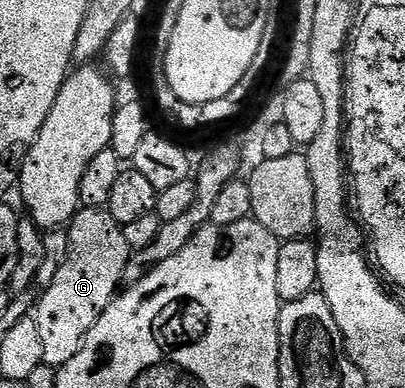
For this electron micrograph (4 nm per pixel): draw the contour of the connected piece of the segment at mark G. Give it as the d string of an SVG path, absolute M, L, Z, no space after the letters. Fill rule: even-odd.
M82 207L73 222L68 224L67 230L69 232L67 261L63 261L59 273L55 273L55 281L51 281L51 285L40 292L41 299L39 295L35 303L35 318L43 340L43 363L58 369L67 365L67 361L71 361L71 357L75 357L75 353L83 349L83 341L87 333L91 333L95 321L99 321L101 314L109 308L109 304L118 294L131 258L125 232L107 209Z

